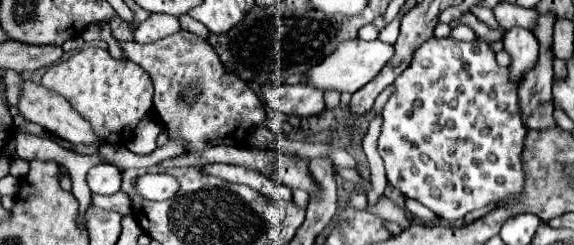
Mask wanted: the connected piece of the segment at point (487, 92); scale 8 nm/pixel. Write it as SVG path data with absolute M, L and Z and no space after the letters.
M451 36L445 38L429 38L427 42L423 42L419 46L419 50L413 54L413 60L409 64L409 68L393 82L395 92L391 94L391 98L387 100L383 112L381 112L381 136L379 136L379 144L377 150L385 162L385 172L387 172L387 180L393 188L401 190L403 196L419 200L423 206L427 206L429 210L433 210L439 218L447 220L447 222L455 222L461 220L467 212L477 210L477 208L485 208L485 206L495 206L501 208L505 206L507 200L515 200L521 196L523 186L525 186L525 170L523 170L523 150L525 150L525 138L527 138L527 126L523 124L521 118L521 106L519 106L519 94L517 94L517 84L511 80L509 76L509 68L503 68L497 64L495 60L495 50L491 48L489 42L475 38L471 42L459 42Z

